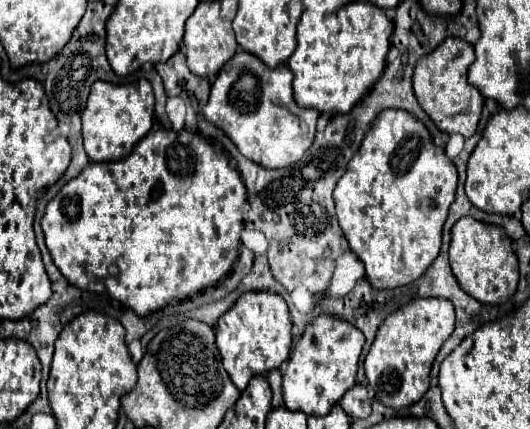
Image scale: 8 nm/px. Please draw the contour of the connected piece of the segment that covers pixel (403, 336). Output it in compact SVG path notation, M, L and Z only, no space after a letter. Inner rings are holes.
M414 299L386 317L364 359L366 379L376 389L376 399L390 409L402 409L420 401L430 385L434 357L454 327L454 305L446 299Z

